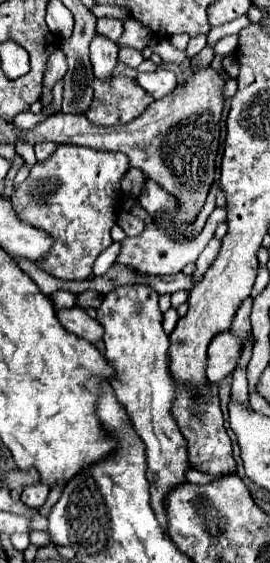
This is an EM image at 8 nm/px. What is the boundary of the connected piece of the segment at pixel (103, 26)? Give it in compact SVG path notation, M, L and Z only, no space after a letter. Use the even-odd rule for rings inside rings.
M101 17L101 19L97 19L97 33L109 37L111 41L117 41L123 33L123 21L111 19L111 17Z

